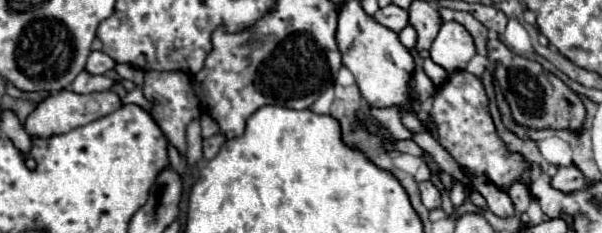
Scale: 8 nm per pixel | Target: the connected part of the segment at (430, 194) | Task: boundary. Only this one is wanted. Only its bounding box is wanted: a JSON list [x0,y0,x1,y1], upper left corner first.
[418,181,440,209]

